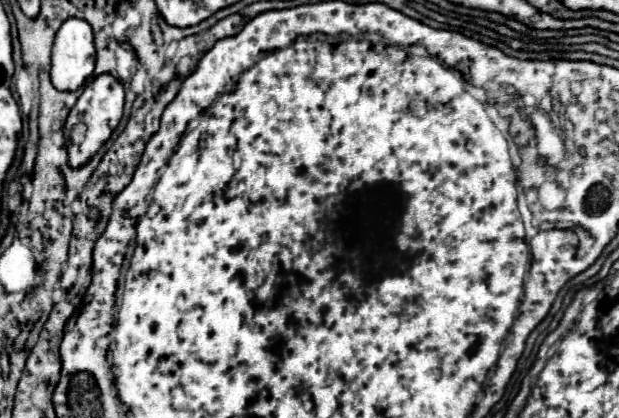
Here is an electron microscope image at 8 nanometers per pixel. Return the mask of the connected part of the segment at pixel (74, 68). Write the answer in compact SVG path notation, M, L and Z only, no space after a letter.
M68 19L56 33L52 49L52 83L58 91L76 91L94 73L96 49L92 27L84 19Z

